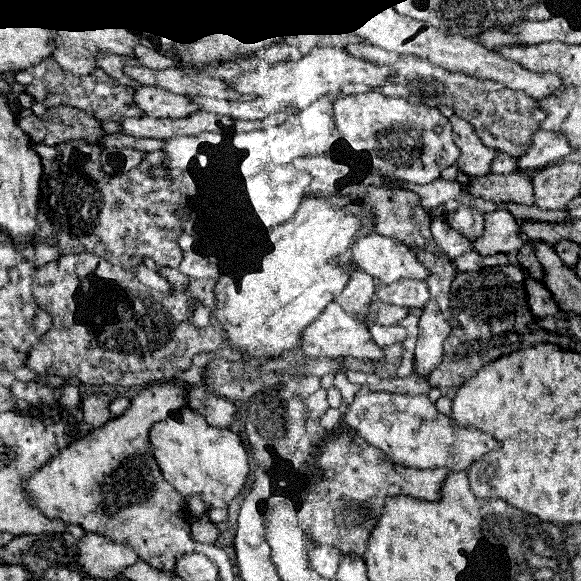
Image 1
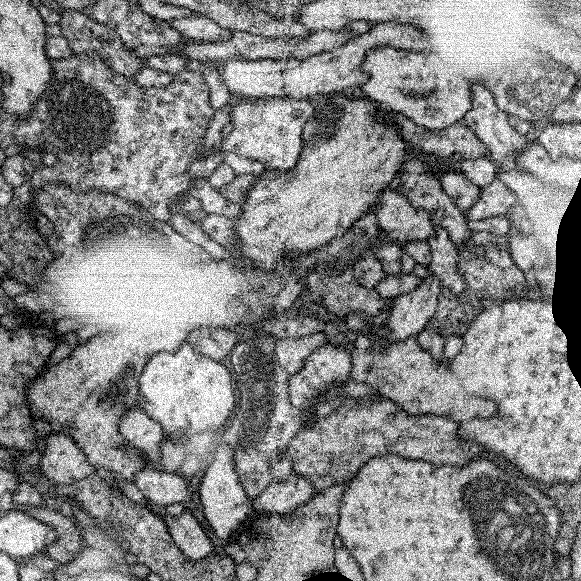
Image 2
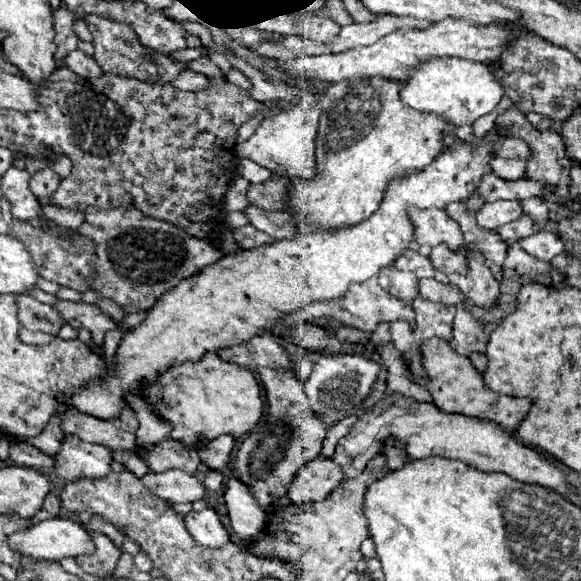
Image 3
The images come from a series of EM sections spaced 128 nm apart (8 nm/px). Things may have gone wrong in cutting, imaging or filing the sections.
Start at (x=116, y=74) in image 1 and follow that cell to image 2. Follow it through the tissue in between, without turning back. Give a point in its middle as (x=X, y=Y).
(x=149, y=0)

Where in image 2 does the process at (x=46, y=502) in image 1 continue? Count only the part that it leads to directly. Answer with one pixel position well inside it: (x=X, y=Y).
(x=85, y=397)

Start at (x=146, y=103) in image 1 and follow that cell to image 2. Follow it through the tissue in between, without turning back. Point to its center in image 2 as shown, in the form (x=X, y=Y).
(x=200, y=29)

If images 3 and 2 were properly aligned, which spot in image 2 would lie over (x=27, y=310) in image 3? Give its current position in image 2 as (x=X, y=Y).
(x=4, y=306)

